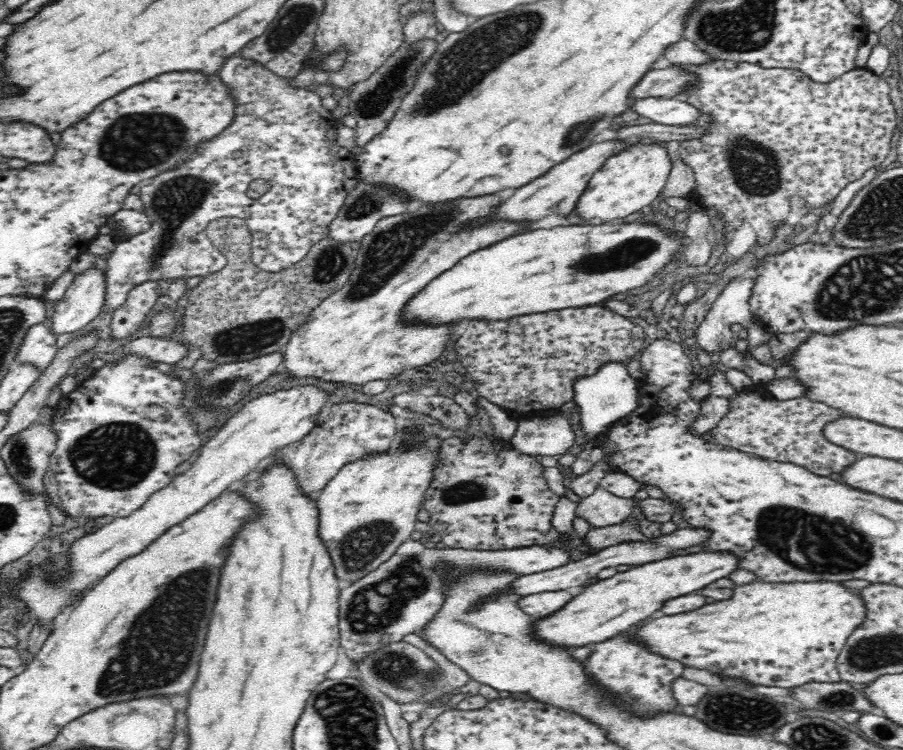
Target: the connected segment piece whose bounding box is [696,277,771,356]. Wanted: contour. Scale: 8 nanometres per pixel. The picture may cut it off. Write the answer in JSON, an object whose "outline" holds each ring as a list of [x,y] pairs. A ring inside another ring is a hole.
{"outline":[[[753,277],[751,278],[734,278],[726,288],[722,291],[722,294],[718,297],[718,300],[711,306],[706,318],[702,324],[697,328],[697,349],[700,349],[704,355],[714,356],[714,354],[726,353],[729,349],[734,347],[734,334],[731,331],[731,324],[738,323],[746,328],[748,332],[748,342],[750,348],[756,348],[756,346],[762,346],[762,344],[769,344],[771,334],[763,329],[756,320],[754,321],[753,314],[749,311],[748,299],[751,293],[753,285]]]}

